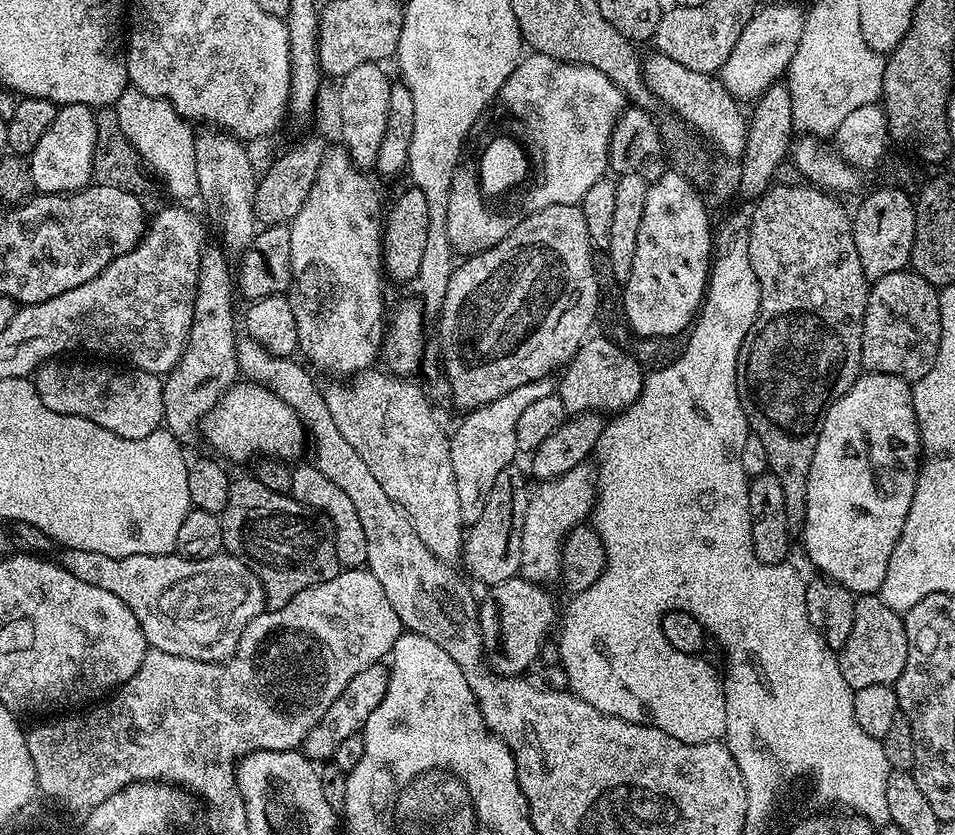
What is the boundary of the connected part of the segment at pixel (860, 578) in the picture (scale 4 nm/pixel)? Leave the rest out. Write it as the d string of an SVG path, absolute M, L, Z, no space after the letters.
M870 372L861 375L860 379L853 382L850 390L842 394L828 407L824 421L820 423L818 434L818 446L814 446L814 462L810 462L810 478L806 482L806 514L802 525L804 532L804 552L808 560L817 568L817 573L823 574L827 579L835 580L843 588L847 588L853 594L876 594L882 586L882 578L886 578L886 566L890 566L890 554L894 554L894 546L902 534L902 526L906 526L906 518L910 514L910 502L914 498L916 489L916 477L920 475L920 462L922 449L920 446L920 427L914 414L914 402L912 401L912 384L907 380Z

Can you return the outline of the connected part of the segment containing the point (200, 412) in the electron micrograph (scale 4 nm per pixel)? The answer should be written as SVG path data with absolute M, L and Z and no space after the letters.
M205 247L200 254L200 274L196 287L196 301L194 302L194 318L190 326L188 344L184 348L182 358L175 370L167 373L164 380L164 424L167 431L174 433L181 442L192 440L198 436L198 429L203 425L208 415L215 409L216 403L225 392L237 383L240 367L236 361L236 324L238 328L238 314L232 309L232 288L234 292L234 272L228 269L229 257L223 247Z

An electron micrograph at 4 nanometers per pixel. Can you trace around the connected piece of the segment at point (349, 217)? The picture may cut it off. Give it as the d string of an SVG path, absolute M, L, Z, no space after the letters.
M329 147L318 170L318 178L310 190L310 198L306 198L302 210L298 210L290 225L293 282L290 299L294 322L298 322L299 351L305 352L318 367L333 372L336 378L352 376L355 372L367 373L373 367L372 359L378 356L377 345L376 348L372 345L372 331L384 312L382 212L380 216L380 196L364 176L367 175L348 157L347 148Z

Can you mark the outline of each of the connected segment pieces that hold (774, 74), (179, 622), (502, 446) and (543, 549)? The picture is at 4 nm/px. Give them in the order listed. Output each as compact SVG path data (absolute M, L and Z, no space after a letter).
M768 4L755 12L750 22L746 22L742 38L734 42L730 58L726 58L718 73L718 79L724 84L724 89L735 100L755 101L771 84L777 83L787 73L798 50L798 42L802 38L804 18L805 13L799 12L792 4Z
M64 548L61 553L58 557L60 567L74 574L74 578L79 578L81 582L98 586L98 590L110 590L110 594L114 594L114 598L121 600L132 611L134 618L138 618L149 645L166 654L201 660L207 664L223 664L236 653L240 636L249 622L266 608L262 582L252 567L237 556L221 554L205 560L187 560L179 554L134 554L126 558L110 558L93 550L73 548Z
M551 379L535 380L526 386L518 386L518 390L510 390L510 394L502 394L489 404L473 408L468 416L451 433L450 462L454 462L454 482L458 486L458 506L462 506L462 518L465 525L471 526L482 514L482 506L486 506L486 498L490 498L490 490L494 486L494 478L502 474L517 459L516 427L518 417L538 398L553 395L554 384Z
M585 462L539 487L537 492L529 495L526 518L522 522L522 562L518 576L521 580L544 586L549 583L547 580L556 580L561 575L568 533L585 523L596 507L598 472L591 463Z

